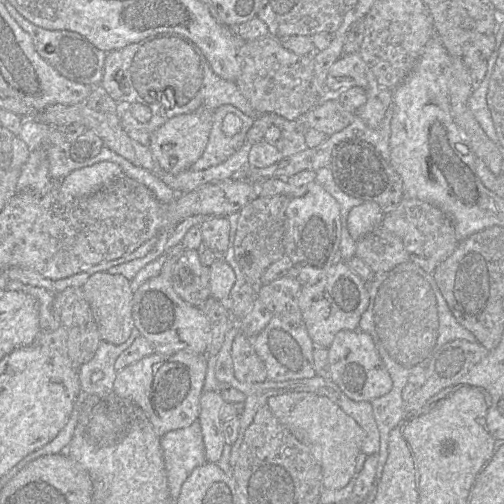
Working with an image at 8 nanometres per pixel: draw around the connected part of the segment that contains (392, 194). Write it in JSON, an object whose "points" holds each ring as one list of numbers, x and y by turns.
{"points":[[353,139,339,144,331,155,330,169,336,185,347,195,365,203,376,203,384,214,392,212,403,199,400,176,371,143]]}

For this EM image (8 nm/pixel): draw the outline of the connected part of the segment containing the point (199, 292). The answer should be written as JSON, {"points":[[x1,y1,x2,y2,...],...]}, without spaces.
{"points":[[186,250,172,273,175,292,187,303,198,307,211,297,210,267,204,266,198,250]]}

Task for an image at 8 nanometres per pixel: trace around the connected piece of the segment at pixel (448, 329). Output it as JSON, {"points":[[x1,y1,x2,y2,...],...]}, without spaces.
{"points":[[410,261,399,264,392,270,375,273,373,278,369,282,366,282,366,288,369,296,369,304,361,316,358,330,365,332,372,337,379,356,393,382,392,389,389,393,370,401,373,416,380,435,380,448,378,452,378,462,375,475,376,483,381,478,387,460,388,439,390,432,406,416,406,403,402,399,401,394,410,376,413,375,416,370,420,370,422,368,427,369,427,366,435,353,449,341,462,339,474,342,476,339,470,331,457,322,439,291,433,276,426,273]]}

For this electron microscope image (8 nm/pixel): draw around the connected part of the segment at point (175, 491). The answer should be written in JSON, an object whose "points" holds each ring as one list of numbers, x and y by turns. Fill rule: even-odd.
{"points":[[200,422,176,429,161,437,168,487,176,501,182,486,195,468,206,463]]}

